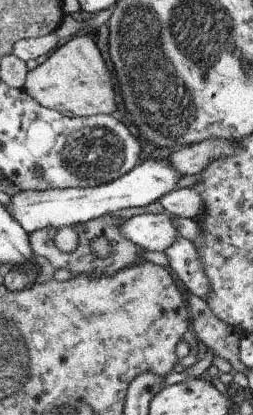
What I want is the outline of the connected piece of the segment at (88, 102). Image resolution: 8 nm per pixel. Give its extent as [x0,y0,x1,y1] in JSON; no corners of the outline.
[23,33,116,117]

